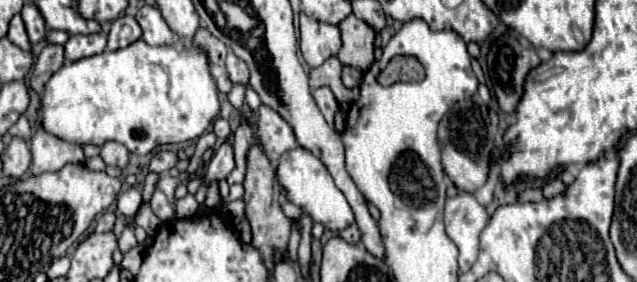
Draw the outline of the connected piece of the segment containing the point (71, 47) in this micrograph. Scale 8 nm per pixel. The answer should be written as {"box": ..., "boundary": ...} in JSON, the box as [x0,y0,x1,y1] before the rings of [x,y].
{"box":[65,34,107,60],"boundary":[[[77,34],[69,36],[69,42],[65,44],[65,60],[81,60],[87,56],[101,54],[107,48],[105,34]]]}

